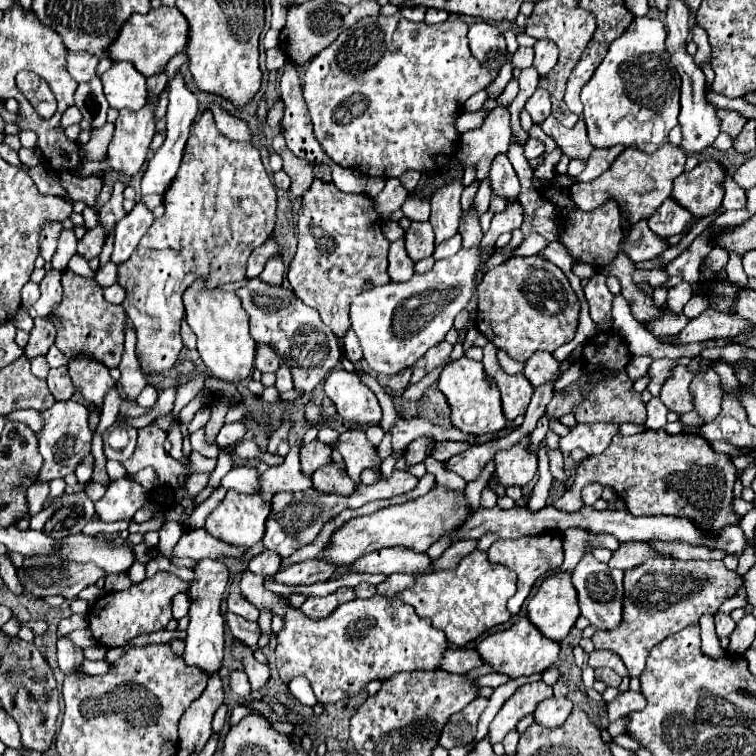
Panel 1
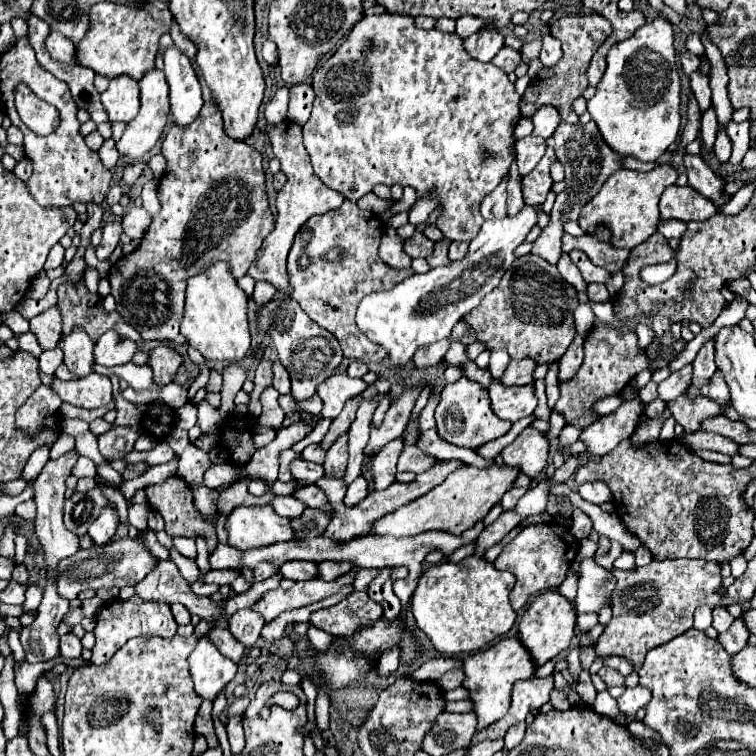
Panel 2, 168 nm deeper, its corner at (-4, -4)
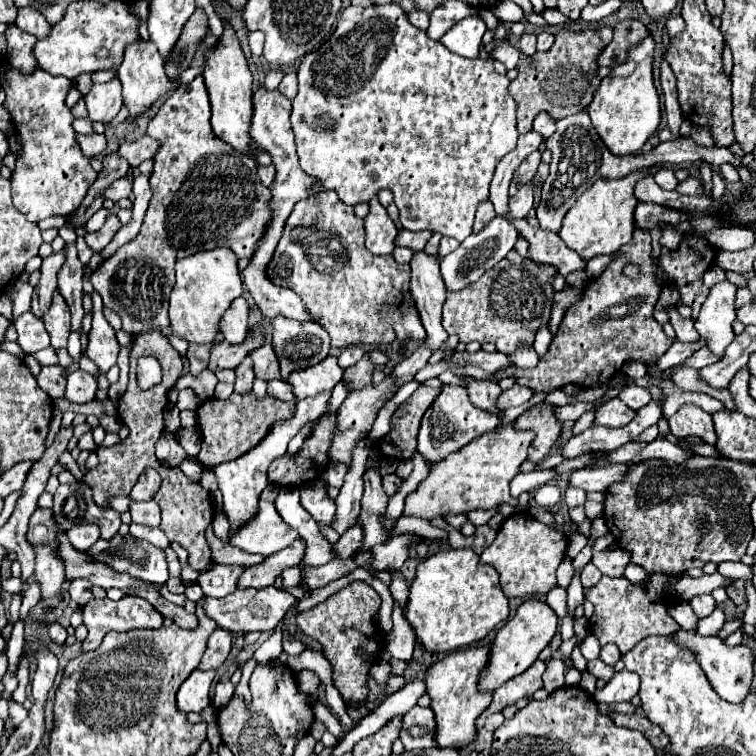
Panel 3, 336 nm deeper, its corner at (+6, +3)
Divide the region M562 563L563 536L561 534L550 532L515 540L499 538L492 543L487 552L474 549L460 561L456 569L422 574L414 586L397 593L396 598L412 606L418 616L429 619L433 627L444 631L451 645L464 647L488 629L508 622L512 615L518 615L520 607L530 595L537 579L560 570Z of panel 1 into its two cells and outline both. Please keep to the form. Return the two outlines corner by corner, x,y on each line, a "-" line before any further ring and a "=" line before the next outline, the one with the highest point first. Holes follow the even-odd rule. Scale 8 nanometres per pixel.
554,532
542,535
535,535
533,537
524,537
521,539
502,539
492,543
492,546
487,551
489,560
493,563
502,564
517,576
517,590
516,593
507,602
507,609
511,616
518,615
520,610
530,595
534,583
542,576
548,576
558,570
563,563
563,536
=
474,549
456,569
422,574
414,586
396,594
396,598
415,609
418,616
429,619
436,629
444,631
448,642
464,647
490,628
511,619
507,602
517,590
517,576
508,567
491,562
487,552

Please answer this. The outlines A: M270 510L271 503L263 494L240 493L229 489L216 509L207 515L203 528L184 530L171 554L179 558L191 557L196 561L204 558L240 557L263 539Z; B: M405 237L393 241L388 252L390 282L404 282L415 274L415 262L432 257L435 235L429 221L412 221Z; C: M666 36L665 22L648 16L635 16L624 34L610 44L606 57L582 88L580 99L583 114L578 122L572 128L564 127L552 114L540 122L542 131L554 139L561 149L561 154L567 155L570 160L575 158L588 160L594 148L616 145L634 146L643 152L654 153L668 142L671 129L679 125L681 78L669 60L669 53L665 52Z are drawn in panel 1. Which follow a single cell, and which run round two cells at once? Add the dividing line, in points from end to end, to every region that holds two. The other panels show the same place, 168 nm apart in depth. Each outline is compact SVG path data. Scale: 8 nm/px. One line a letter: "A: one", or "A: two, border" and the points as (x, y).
A: two, border (202, 528), (225, 543), (247, 549)
B: two, border (405, 237), (405, 251), (415, 261)
C: two, border (581, 117), (586, 128), (587, 139), (594, 147)

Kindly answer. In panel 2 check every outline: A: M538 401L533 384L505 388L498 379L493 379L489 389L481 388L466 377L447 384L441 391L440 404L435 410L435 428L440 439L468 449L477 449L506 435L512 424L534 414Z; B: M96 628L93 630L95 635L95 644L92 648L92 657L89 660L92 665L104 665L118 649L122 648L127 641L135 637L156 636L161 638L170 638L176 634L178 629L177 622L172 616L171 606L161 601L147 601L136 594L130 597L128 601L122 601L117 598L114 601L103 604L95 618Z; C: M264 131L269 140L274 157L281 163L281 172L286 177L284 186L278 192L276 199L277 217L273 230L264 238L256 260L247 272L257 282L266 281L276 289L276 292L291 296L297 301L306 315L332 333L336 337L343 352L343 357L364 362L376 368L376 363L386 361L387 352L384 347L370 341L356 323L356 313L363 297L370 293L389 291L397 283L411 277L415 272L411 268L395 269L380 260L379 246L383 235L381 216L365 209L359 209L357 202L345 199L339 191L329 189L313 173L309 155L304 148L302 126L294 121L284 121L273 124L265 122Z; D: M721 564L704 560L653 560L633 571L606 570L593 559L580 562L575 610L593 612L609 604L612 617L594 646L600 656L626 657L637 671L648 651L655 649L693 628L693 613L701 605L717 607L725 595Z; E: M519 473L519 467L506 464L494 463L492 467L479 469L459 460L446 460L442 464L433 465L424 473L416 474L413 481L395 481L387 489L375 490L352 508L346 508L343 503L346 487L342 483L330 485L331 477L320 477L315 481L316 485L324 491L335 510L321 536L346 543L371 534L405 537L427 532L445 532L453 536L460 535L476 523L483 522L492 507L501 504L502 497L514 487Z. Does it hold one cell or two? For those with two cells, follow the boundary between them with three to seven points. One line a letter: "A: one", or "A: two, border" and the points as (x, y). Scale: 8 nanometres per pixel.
A: two, border (487, 390), (491, 410), (497, 417), (512, 423)
B: one
C: two, border (345, 199), (337, 208), (314, 214), (297, 231), (286, 258), (291, 295)
D: two, border (609, 571), (615, 583), (608, 598), (609, 603)
E: two, border (463, 465), (452, 470), (424, 494), (382, 516), (373, 525), (373, 533)

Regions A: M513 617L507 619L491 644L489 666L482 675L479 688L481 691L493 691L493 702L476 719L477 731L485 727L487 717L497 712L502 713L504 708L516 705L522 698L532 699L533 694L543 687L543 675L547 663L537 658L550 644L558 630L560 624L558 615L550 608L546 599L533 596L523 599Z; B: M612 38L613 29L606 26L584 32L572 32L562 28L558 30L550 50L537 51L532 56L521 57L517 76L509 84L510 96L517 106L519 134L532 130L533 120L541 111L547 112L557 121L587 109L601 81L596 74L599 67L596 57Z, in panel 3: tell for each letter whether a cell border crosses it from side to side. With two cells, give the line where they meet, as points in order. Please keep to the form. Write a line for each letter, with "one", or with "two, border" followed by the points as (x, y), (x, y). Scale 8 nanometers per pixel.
A: two, border (536, 658), (519, 674), (507, 679), (492, 690)
B: one

